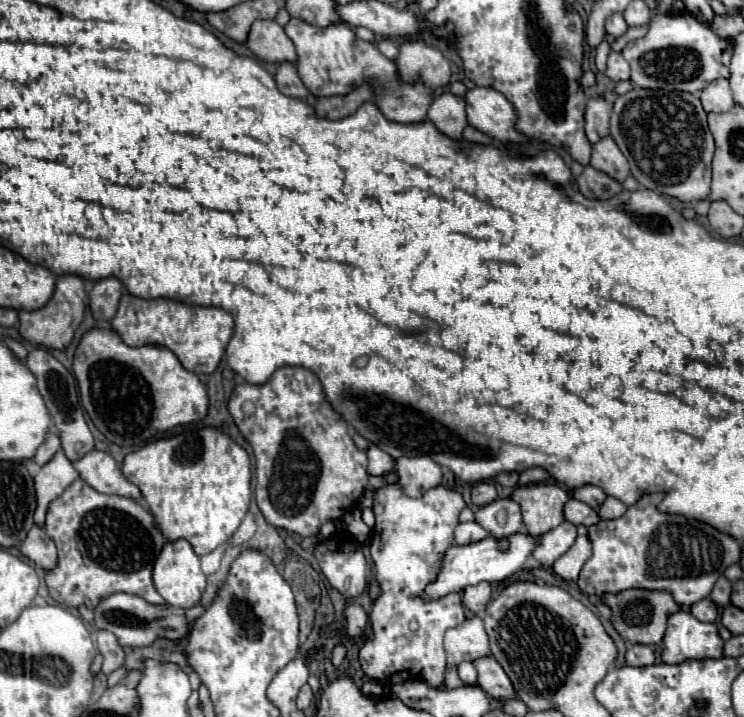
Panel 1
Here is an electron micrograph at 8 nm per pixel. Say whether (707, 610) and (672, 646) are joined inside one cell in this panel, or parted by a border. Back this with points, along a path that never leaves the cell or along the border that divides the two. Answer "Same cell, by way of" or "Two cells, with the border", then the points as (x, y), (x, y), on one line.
Two cells, with the border (690, 608), (691, 613), (694, 614), (696, 618), (699, 618), (699, 621), (719, 623)

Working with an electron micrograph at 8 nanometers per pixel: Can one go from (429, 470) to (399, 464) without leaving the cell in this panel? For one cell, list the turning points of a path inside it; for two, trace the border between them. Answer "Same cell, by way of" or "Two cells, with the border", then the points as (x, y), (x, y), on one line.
Same cell, by way of (415, 465)

